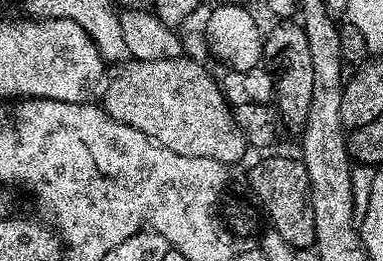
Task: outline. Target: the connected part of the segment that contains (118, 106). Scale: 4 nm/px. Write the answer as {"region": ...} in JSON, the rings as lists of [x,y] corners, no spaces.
{"region":[[[186,56],[163,61],[124,60],[114,66],[115,74],[103,93],[101,108],[115,121],[141,131],[177,155],[213,159],[231,167],[243,155],[245,140],[235,125],[232,106],[220,82],[214,81]]]}

